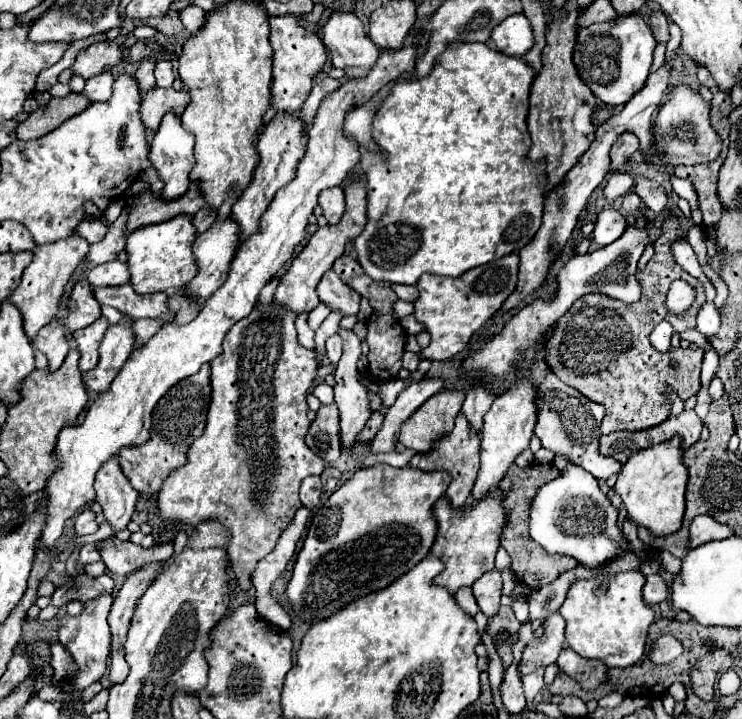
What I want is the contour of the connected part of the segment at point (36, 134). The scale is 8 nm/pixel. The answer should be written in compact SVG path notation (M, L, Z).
M70 92L64 98L52 98L44 108L38 108L28 114L28 118L16 126L16 136L24 142L36 140L54 128L58 128L68 118L80 114L90 102L82 94Z

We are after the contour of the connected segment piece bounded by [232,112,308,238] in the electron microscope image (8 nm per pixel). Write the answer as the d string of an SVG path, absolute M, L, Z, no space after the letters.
M278 112L270 122L268 128L264 126L262 134L258 136L258 166L254 168L252 180L246 186L246 190L240 194L238 202L232 206L232 218L240 224L242 230L242 238L250 236L250 232L258 230L258 220L262 216L262 212L266 212L266 204L270 204L270 200L274 198L274 192L278 188L282 188L282 184L290 182L290 176L294 176L294 164L298 164L298 160L304 156L306 152L306 124L300 120L298 114L290 114L290 112Z

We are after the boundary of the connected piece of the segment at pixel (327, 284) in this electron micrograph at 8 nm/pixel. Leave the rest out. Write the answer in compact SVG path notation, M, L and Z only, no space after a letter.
M328 270L322 276L318 284L318 296L320 296L320 302L326 304L330 310L338 310L344 316L358 314L360 294L352 290L346 282L342 282L342 278L334 270Z

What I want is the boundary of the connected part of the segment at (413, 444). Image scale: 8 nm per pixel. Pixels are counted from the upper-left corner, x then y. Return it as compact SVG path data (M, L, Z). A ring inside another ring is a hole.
M442 390L426 400L400 428L400 442L414 452L428 452L432 440L450 432L464 402L462 390Z

